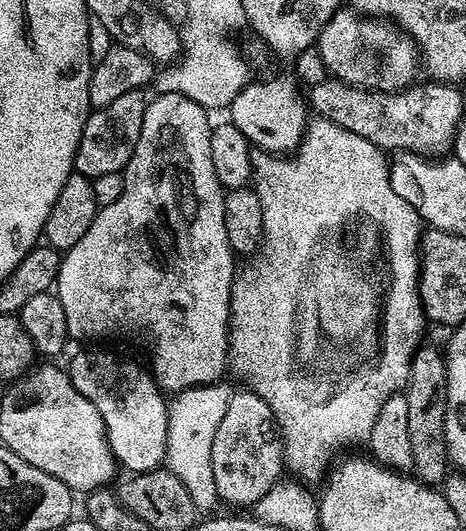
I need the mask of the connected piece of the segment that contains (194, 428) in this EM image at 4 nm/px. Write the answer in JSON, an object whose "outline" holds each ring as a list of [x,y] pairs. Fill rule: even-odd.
{"outline":[[[225,382],[207,383],[204,387],[193,387],[187,391],[179,391],[169,400],[166,416],[168,417],[168,441],[166,442],[165,470],[176,473],[176,477],[184,483],[192,501],[198,506],[199,512],[210,513],[214,506],[219,506],[220,500],[216,493],[216,477],[212,477],[212,441],[216,437],[216,429],[228,410],[228,401],[232,394],[231,388],[225,387]]]}

